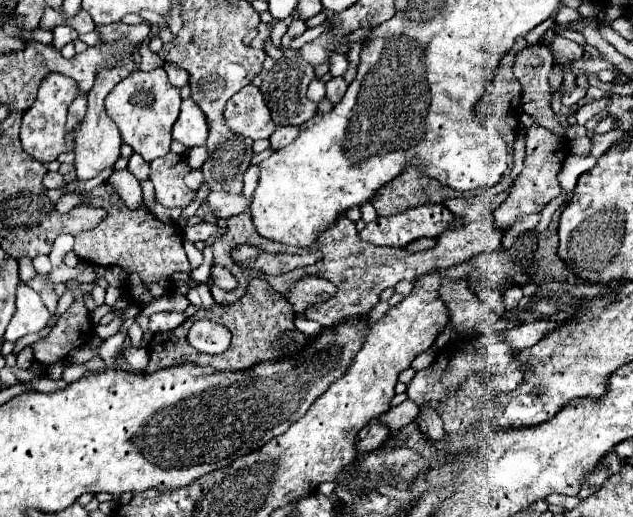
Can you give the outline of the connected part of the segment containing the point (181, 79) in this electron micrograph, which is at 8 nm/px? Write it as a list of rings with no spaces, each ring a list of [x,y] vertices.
[[[165,63],[163,65],[167,75],[169,75],[169,81],[175,85],[175,87],[183,87],[183,85],[189,85],[189,73],[177,65],[171,65],[171,63]]]

